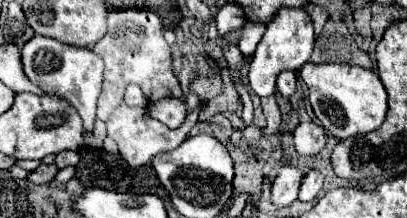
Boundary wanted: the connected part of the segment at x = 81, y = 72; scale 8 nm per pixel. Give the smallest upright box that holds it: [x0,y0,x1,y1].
[22,34,104,130]

